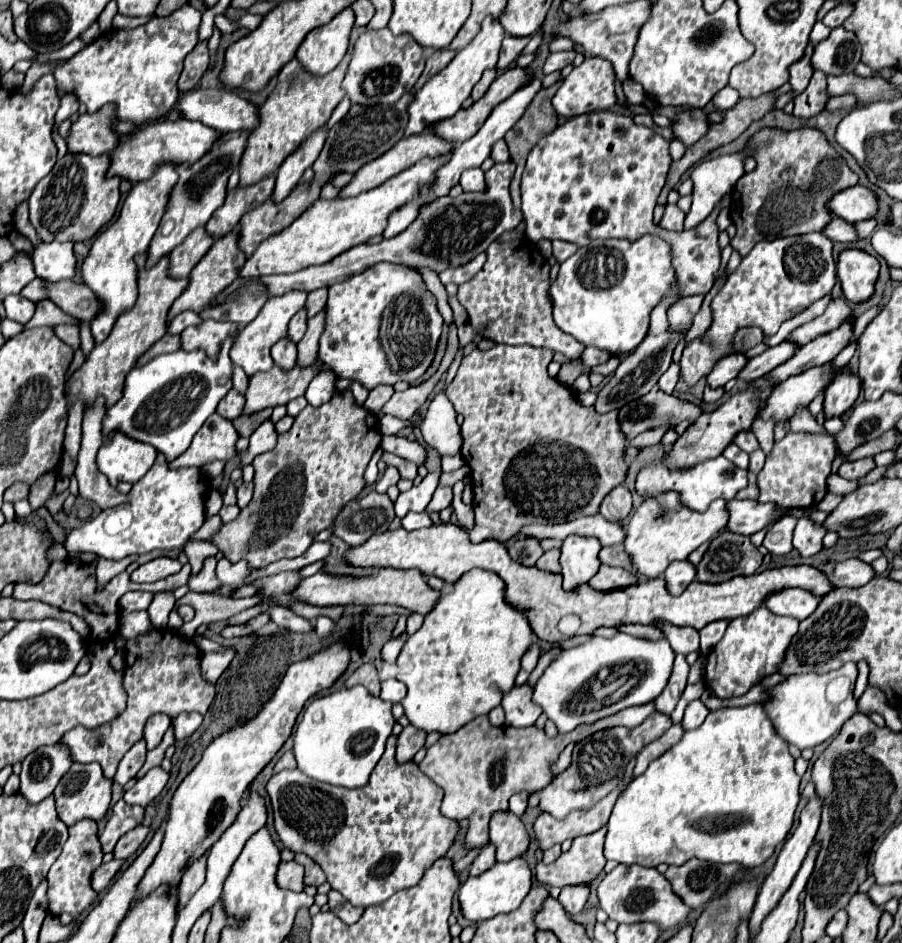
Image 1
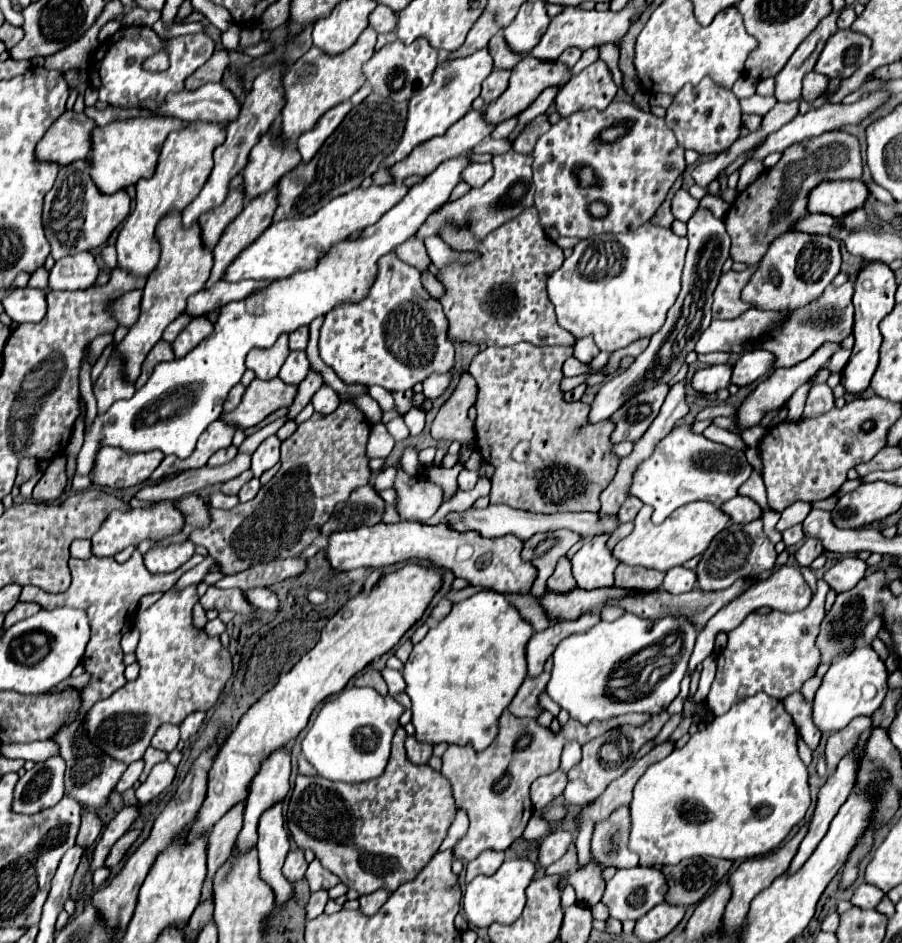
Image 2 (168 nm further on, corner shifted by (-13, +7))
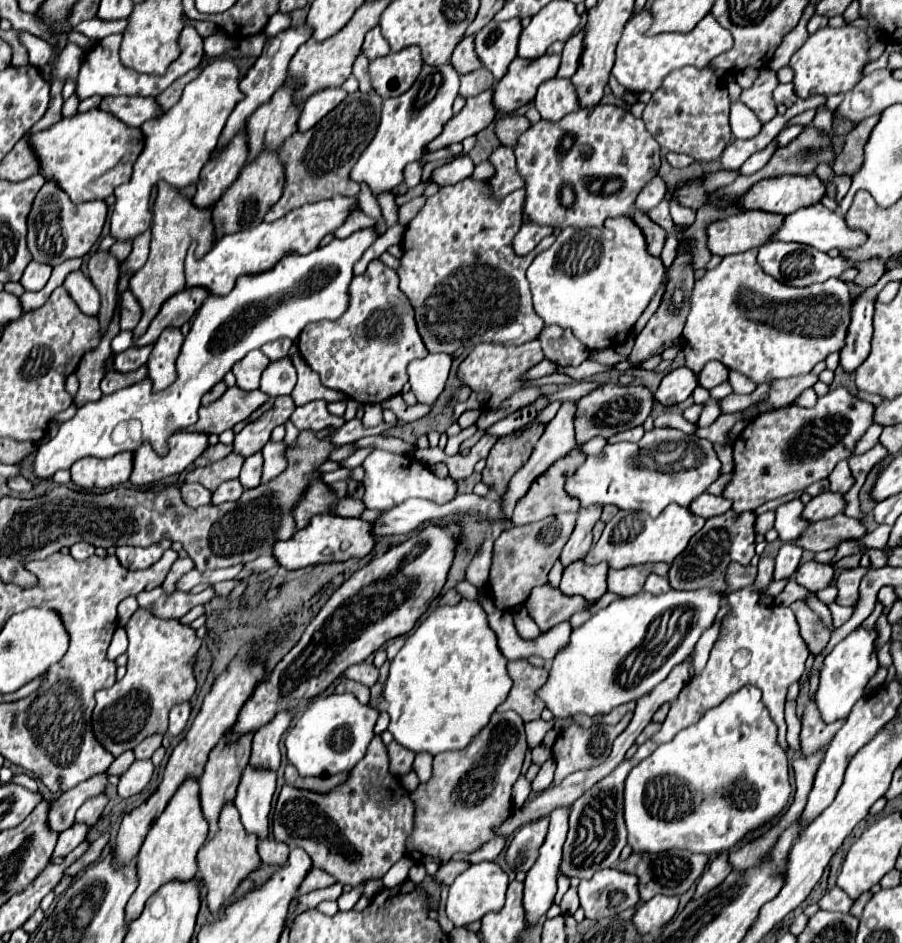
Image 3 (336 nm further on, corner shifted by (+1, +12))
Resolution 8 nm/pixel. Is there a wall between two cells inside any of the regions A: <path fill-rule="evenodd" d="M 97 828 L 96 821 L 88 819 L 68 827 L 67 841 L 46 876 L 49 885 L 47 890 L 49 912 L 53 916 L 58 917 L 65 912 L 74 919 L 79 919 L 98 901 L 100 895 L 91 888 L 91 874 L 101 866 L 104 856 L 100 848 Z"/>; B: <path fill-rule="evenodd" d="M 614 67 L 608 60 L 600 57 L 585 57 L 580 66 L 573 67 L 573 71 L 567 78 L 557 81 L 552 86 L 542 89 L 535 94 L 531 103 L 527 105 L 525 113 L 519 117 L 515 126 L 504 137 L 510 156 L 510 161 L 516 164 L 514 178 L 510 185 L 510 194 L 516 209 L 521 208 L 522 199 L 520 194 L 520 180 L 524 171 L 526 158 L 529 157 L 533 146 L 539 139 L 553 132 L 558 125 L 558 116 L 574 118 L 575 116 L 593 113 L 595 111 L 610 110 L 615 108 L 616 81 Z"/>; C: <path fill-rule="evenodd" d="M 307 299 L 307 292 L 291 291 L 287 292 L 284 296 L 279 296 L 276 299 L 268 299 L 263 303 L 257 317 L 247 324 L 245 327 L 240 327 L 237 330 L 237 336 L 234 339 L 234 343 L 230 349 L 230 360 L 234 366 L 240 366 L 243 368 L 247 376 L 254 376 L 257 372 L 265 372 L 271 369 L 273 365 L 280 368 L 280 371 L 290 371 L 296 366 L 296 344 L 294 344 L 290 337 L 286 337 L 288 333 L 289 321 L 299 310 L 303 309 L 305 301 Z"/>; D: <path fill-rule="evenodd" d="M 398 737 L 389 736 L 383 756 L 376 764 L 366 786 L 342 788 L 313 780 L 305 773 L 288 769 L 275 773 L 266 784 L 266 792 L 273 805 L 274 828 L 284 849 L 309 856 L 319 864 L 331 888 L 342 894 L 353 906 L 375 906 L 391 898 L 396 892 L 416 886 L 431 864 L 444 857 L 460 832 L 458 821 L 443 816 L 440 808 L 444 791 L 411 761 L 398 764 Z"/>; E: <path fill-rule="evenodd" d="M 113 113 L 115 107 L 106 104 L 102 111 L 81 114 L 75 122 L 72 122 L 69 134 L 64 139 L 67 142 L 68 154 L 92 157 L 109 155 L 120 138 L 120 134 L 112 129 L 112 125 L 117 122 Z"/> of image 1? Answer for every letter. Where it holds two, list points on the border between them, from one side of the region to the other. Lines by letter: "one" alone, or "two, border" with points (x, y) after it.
A: one
B: two, border (562, 81), (551, 99), (552, 108), (558, 115)
C: two, border (285, 337), (270, 348), (269, 355), (274, 364)
D: one
E: one

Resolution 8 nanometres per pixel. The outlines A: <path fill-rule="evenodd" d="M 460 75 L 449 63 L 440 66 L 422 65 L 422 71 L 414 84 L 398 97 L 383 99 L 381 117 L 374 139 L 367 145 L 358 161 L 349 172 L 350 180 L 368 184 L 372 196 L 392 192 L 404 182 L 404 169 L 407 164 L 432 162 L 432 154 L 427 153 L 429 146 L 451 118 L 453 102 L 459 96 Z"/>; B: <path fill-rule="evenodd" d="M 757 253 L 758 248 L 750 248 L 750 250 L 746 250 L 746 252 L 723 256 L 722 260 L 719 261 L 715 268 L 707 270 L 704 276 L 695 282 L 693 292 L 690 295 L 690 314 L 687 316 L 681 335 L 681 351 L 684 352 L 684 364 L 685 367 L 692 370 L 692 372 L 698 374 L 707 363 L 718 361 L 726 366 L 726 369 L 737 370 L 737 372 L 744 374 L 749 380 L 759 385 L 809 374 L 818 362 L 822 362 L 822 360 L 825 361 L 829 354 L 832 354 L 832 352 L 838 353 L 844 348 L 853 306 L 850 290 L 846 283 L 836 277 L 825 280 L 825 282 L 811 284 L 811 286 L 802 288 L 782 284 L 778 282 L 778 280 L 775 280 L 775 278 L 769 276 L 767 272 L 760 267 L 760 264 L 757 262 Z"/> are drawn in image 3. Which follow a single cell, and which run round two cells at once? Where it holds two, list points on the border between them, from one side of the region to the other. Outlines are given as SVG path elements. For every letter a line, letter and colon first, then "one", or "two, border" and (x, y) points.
A: one
B: one

